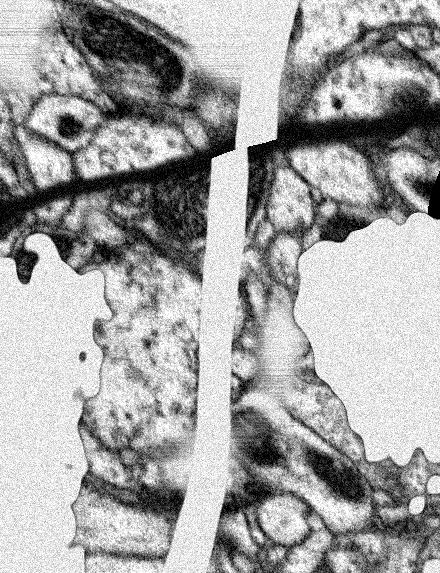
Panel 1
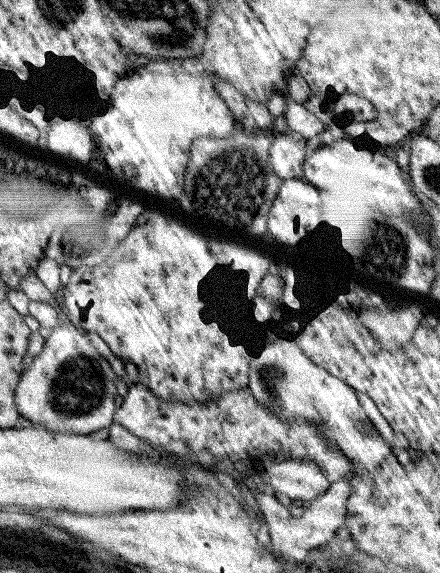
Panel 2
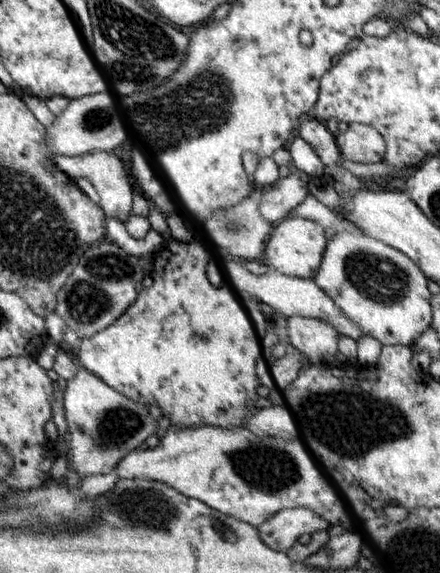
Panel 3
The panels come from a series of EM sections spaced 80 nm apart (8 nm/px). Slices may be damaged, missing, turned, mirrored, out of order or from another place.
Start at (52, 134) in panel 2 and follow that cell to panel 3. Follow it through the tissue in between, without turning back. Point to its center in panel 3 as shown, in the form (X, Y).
(102, 171)

